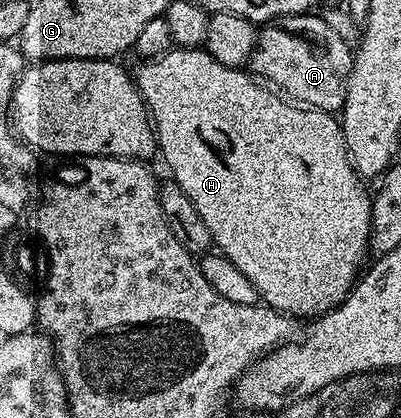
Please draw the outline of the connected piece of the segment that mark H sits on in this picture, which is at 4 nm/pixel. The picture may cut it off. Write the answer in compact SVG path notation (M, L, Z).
M173 47L168 53L146 60L142 65L145 66L135 73L135 80L137 90L145 100L145 108L149 111L149 119L153 122L153 131L157 134L159 157L165 160L166 167L173 172L170 173L172 180L176 181L178 187L187 195L187 199L195 203L195 211L203 215L203 223L207 223L207 231L211 231L213 245L219 253L230 260L254 284L258 298L264 304L277 309L280 313L294 319L300 317L313 319L331 309L336 309L349 296L349 290L353 288L366 264L365 253L370 252L369 233L373 214L373 198L370 190L367 191L361 186L364 185L362 178L358 177L353 166L349 164L349 152L345 149L345 136L341 130L340 120L334 114L324 113L321 109L290 103L280 92L266 87L260 80L250 76L244 68L232 69L219 63L203 47L195 49Z

